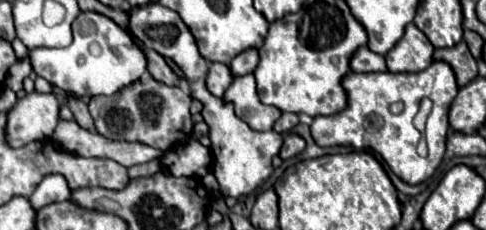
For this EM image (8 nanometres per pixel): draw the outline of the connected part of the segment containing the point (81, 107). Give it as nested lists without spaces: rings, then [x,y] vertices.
[[[69,97],[67,99],[67,107],[73,111],[73,117],[75,117],[75,121],[83,127],[83,129],[87,129],[87,131],[95,131],[95,125],[93,125],[93,119],[91,119],[91,115],[89,115],[89,111],[87,111],[87,103],[85,101],[79,101],[79,97]]]

